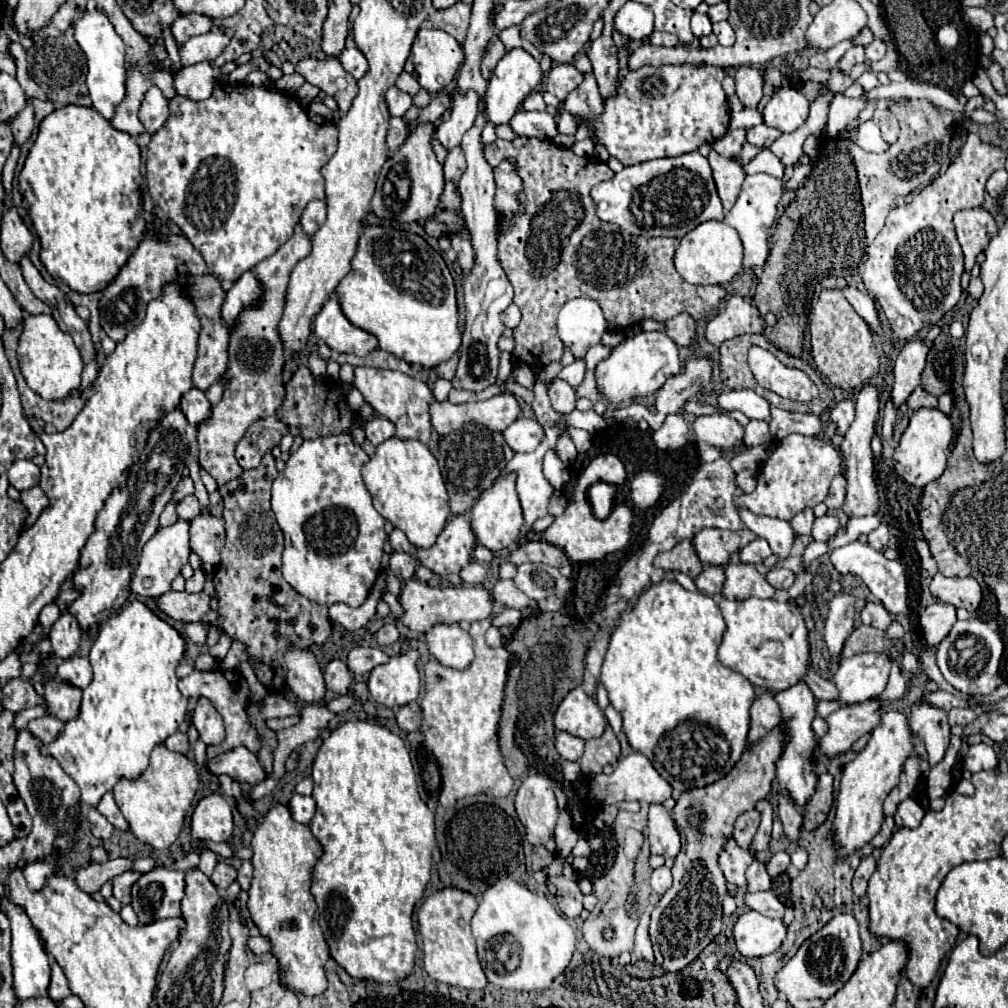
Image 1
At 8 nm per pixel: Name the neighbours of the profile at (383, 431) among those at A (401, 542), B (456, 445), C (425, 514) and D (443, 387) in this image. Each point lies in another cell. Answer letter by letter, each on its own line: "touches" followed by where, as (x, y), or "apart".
A: apart
B: apart
C: touches (385, 440)
D: apart

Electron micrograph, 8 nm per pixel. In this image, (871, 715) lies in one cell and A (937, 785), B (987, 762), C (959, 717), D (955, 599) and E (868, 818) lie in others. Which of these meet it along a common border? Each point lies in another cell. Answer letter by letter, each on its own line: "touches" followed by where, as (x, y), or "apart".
A: apart
B: apart
C: apart
D: apart
E: touches (880, 722)

